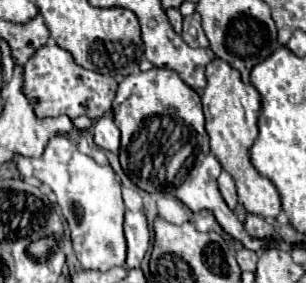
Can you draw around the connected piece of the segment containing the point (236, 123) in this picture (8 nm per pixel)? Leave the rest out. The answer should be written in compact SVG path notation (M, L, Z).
M214 58L206 66L206 88L202 94L202 108L206 116L206 132L210 136L210 150L222 164L222 168L234 178L238 190L238 202L249 213L260 215L266 219L274 219L280 214L280 196L274 184L262 178L252 162L250 148L258 136L258 114L260 114L260 94L252 84L244 84L240 80L238 70L234 70L228 62Z

